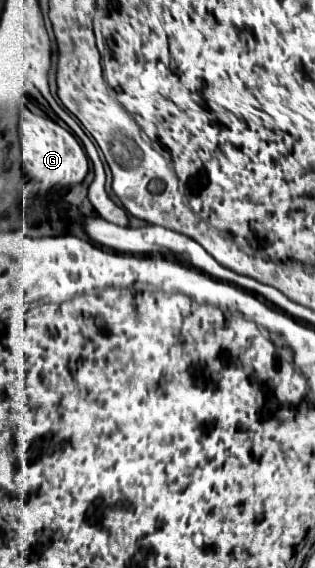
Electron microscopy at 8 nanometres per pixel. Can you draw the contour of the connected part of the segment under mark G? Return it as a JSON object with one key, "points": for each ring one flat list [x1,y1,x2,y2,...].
{"points":[[21,104,19,130,21,130,21,146,23,146,23,168,27,170,27,176,31,180,49,186,75,186,87,178,89,156,83,144,79,144,77,136,69,128,59,126,51,118,37,116,25,104]]}

